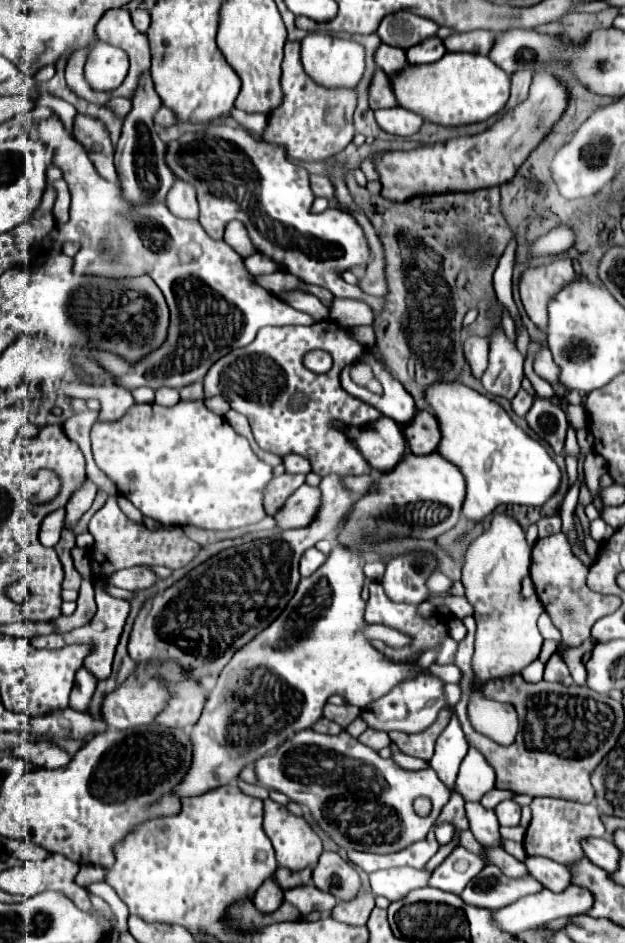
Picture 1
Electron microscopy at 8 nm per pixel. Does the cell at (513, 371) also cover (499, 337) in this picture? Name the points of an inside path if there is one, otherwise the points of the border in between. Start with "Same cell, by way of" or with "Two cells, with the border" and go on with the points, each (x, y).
Same cell, by way of (507, 354)

